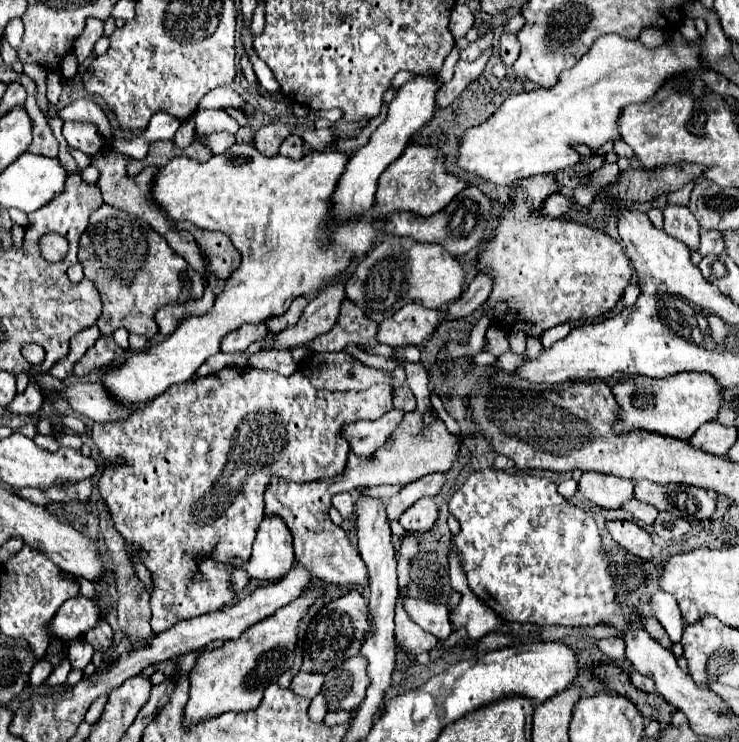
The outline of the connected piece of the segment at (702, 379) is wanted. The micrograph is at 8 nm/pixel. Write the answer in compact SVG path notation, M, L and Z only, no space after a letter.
M680 372L668 378L630 376L612 388L616 402L620 404L620 424L616 424L614 430L628 432L630 428L640 428L690 440L702 424L716 418L720 410L720 390L722 386L716 378L700 372Z

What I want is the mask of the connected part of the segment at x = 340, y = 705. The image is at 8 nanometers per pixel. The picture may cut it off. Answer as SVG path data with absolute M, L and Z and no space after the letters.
M360 654L332 668L326 674L326 680L322 686L322 694L328 702L328 710L352 712L364 700L368 682L370 680L366 676L366 662Z

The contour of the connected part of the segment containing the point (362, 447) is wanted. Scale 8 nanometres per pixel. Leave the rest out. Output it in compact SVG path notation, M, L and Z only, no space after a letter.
M390 410L378 420L362 420L362 422L352 422L344 426L344 436L352 448L354 454L358 456L372 456L392 434L392 430L398 426L402 420L404 412L400 410Z

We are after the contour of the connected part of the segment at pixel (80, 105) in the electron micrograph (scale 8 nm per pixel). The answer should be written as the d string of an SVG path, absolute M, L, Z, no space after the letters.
M86 98L76 100L76 102L68 104L68 106L64 106L58 114L60 114L62 120L96 124L98 134L100 134L102 138L110 138L110 122L108 122L104 110L102 110L96 102L92 102L92 100L86 100Z

